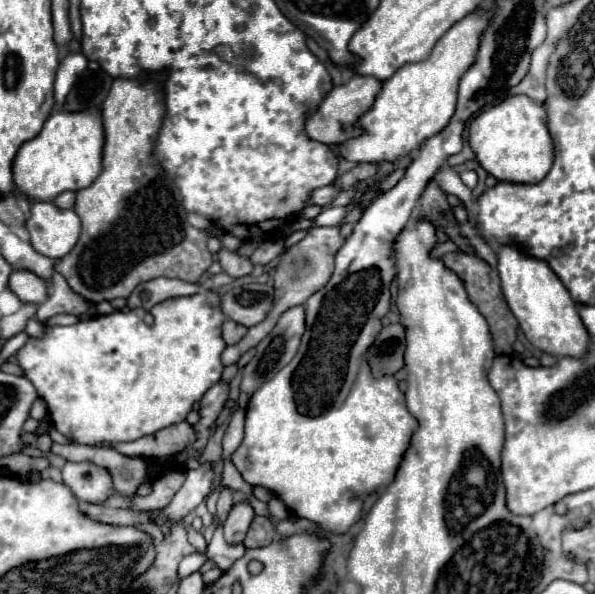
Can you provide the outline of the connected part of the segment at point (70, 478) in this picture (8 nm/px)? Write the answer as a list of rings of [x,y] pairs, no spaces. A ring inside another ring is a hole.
[[[66,463],[62,467],[64,485],[72,489],[72,493],[86,503],[102,503],[114,491],[112,477],[106,469],[94,463]]]

